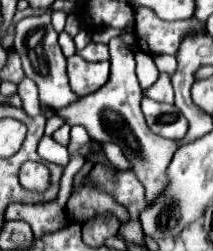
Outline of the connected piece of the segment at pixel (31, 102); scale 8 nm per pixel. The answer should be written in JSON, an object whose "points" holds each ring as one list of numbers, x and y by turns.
{"points":[[23,80,19,84,19,92,21,92,21,100,23,100,23,110,29,116,39,116,41,114,41,106,39,106,39,98,37,98,37,86,33,84,33,80]]}

